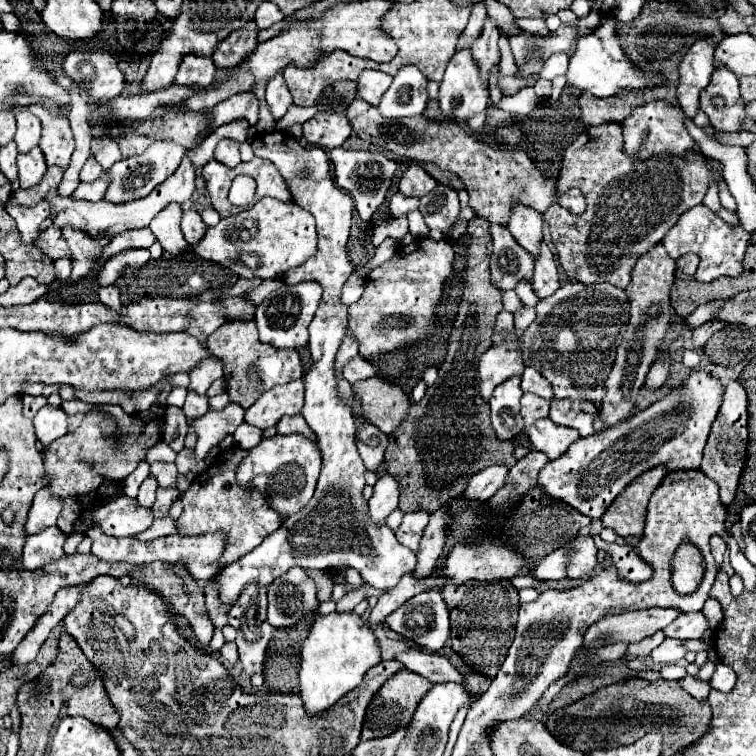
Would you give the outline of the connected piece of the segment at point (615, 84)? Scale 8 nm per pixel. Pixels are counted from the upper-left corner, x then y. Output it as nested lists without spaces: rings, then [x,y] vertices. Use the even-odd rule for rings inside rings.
[[[611,17],[605,23],[601,23],[593,33],[579,37],[577,49],[571,55],[569,71],[565,77],[571,87],[581,89],[581,91],[589,91],[597,97],[609,97],[609,95],[615,95],[623,89],[645,89],[645,87],[659,85],[663,81],[661,75],[645,75],[631,65],[631,61],[627,59],[627,55],[623,53],[619,41],[617,41],[615,21]]]

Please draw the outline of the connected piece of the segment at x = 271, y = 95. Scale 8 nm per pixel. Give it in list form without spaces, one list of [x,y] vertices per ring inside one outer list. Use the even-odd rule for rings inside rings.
[[[277,73],[269,83],[267,83],[267,105],[273,113],[275,119],[281,119],[291,105],[291,93],[283,81],[282,73]]]

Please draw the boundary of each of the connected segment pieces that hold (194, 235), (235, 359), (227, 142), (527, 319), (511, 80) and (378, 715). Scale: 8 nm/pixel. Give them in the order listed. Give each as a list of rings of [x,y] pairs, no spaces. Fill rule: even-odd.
[[[185,211],[183,219],[181,219],[181,231],[183,231],[185,239],[195,245],[205,235],[207,225],[203,225],[203,219],[197,211]]]
[[[255,321],[225,323],[223,327],[219,327],[219,331],[211,333],[207,337],[207,347],[209,347],[209,351],[215,357],[219,357],[223,361],[223,371],[225,371],[225,379],[227,379],[227,395],[229,395],[229,399],[233,403],[239,403],[243,409],[251,407],[259,399],[261,393],[265,393],[272,387],[303,377],[299,353],[295,349],[275,349],[271,345],[261,343],[259,335],[257,335]],[[275,353],[291,353],[291,357],[289,355],[275,355]],[[252,366],[256,367],[261,377],[261,385],[253,385],[254,382],[248,379],[248,371]]]
[[[223,139],[217,147],[215,147],[215,159],[219,159],[223,165],[227,167],[237,167],[241,163],[239,157],[239,141],[233,139]]]
[[[523,305],[523,307],[519,307],[513,315],[515,315],[515,327],[517,327],[519,331],[525,331],[525,329],[529,327],[529,323],[535,319],[535,307]]]
[[[535,75],[533,79],[519,79],[516,77],[504,77],[499,81],[499,87],[503,96],[511,96],[516,94],[520,89],[525,87],[534,87],[540,79],[539,75]]]
[[[399,671],[397,675],[393,675],[373,697],[371,705],[367,707],[367,715],[365,715],[365,723],[363,723],[363,731],[361,731],[361,739],[379,739],[379,737],[387,737],[391,733],[395,733],[399,727],[407,727],[407,723],[413,719],[415,707],[419,705],[419,701],[423,699],[423,695],[427,695],[427,691],[433,685],[427,683],[427,679],[423,679],[421,675],[415,675],[411,671]]]

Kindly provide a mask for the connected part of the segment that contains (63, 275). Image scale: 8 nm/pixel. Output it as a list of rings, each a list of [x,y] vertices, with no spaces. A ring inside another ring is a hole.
[[[61,257],[55,261],[55,275],[57,279],[67,279],[71,275],[72,262],[69,257]]]

